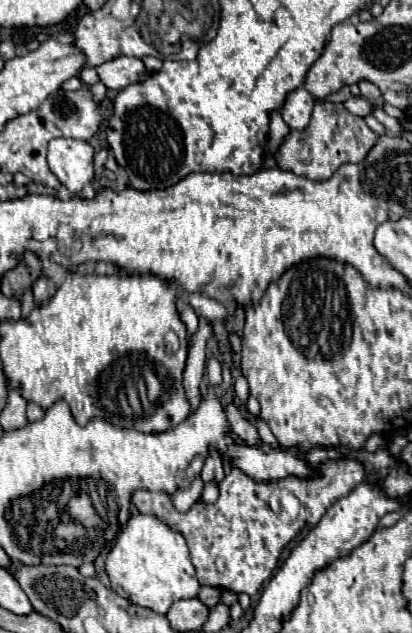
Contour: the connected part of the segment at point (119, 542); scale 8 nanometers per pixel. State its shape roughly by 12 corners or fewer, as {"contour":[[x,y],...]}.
{"contour":[[132,515],[110,587],[156,613],[200,591],[182,533]]}

